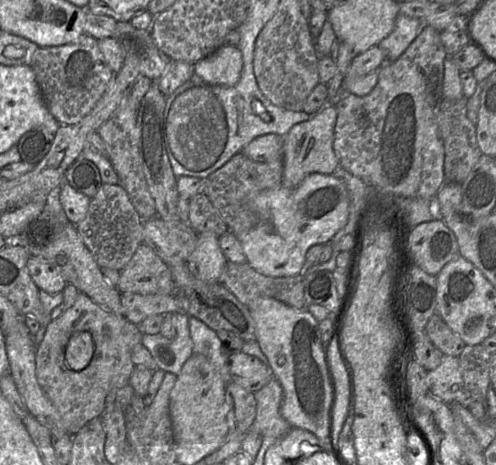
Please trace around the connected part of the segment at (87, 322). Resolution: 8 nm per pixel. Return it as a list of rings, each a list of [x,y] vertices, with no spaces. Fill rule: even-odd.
[[[79,293],[74,305],[48,324],[44,338],[36,347],[36,377],[58,411],[66,434],[74,436],[89,421],[100,418],[105,411],[109,393],[129,384],[136,367],[132,361],[132,350],[141,344],[142,335],[138,325],[125,316],[101,307],[84,293]],[[80,331],[91,334],[94,354],[86,368],[74,371],[66,363],[65,352],[70,338]]]

